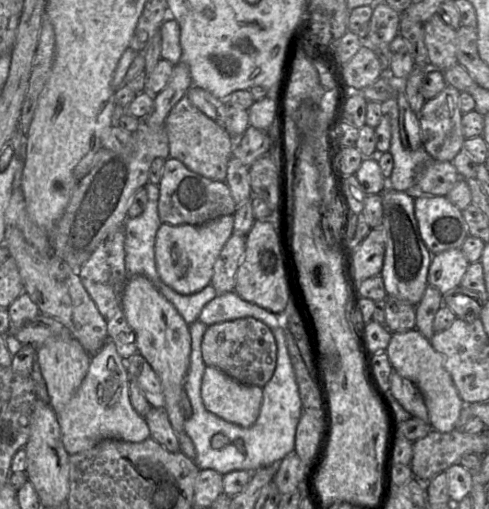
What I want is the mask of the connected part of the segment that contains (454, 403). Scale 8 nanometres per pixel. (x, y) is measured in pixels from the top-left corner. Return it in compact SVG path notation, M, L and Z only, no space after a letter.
M417 329L392 333L386 354L394 371L413 382L422 393L429 413L429 423L433 430L442 433L455 430L460 412L465 404L443 365L442 357L434 350L430 340Z

